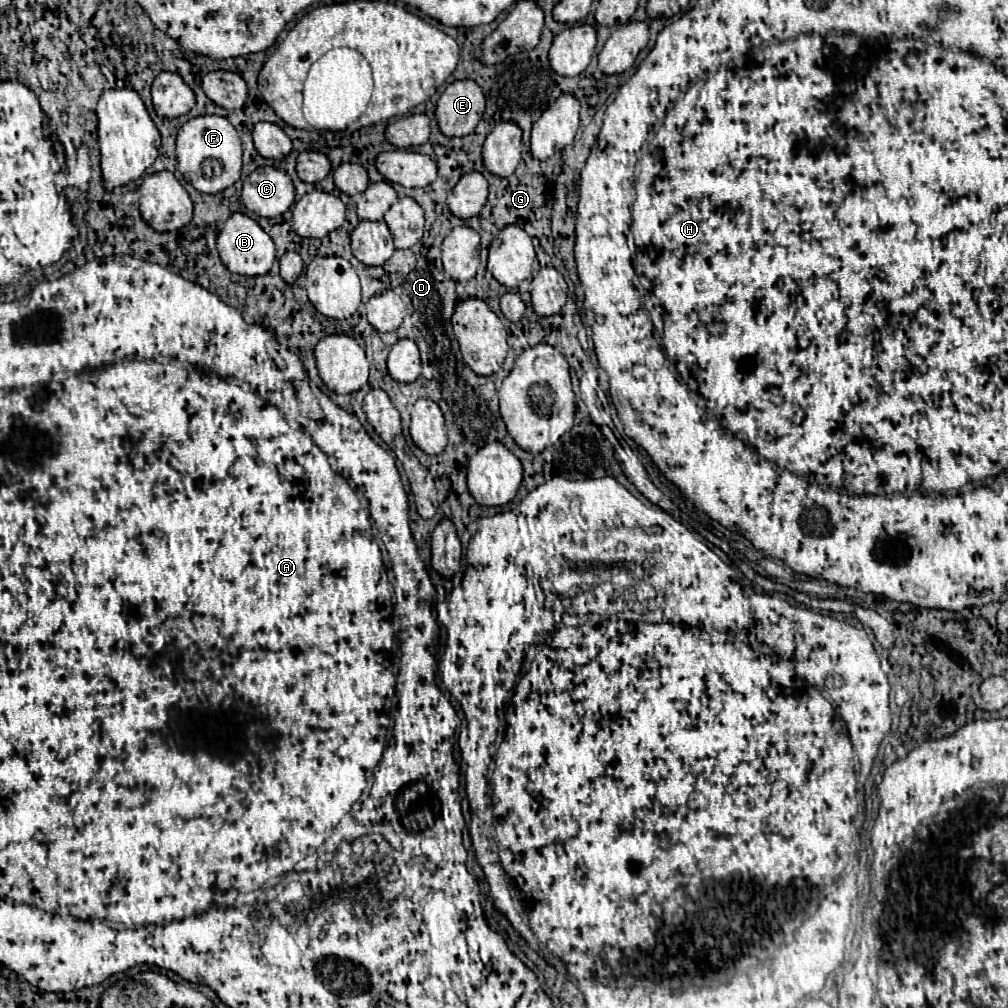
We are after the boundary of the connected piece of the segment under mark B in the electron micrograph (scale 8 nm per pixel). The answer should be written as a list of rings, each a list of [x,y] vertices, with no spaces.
[[[233,213],[225,227],[221,229],[217,237],[217,251],[221,257],[221,263],[231,271],[247,277],[257,277],[257,275],[267,275],[275,263],[275,245],[271,237],[247,215]]]

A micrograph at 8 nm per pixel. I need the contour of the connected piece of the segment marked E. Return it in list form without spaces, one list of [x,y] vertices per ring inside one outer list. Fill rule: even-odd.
[[[453,81],[437,101],[437,127],[447,137],[465,137],[475,131],[485,111],[485,97],[475,81]]]

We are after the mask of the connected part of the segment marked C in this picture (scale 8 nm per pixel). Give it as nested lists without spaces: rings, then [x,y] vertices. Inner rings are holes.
[[[261,167],[243,181],[241,201],[249,211],[275,219],[293,205],[295,189],[283,171],[275,167]]]

